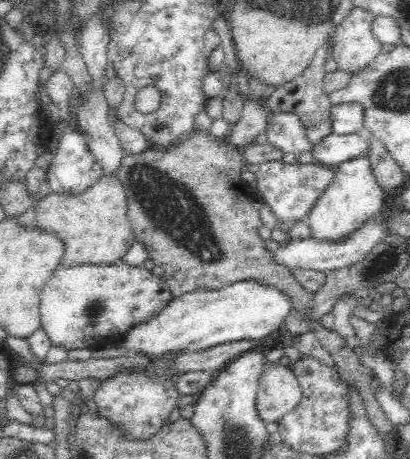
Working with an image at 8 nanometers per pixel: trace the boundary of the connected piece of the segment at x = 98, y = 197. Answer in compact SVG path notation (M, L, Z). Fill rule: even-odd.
M104 173L84 193L76 195L51 193L35 203L35 226L46 232L54 232L64 242L62 266L109 265L116 260L123 260L126 252L136 242L136 235L127 217L125 194L124 185L118 176Z

